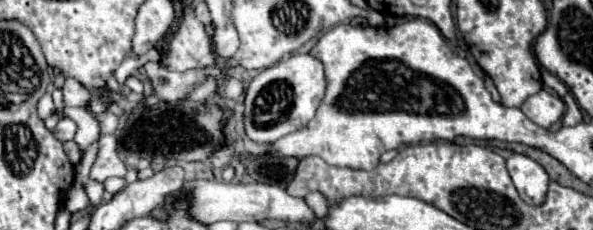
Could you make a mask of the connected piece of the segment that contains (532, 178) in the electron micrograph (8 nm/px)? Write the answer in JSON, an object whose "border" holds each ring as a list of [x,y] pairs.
{"border":[[[514,153],[506,163],[520,197],[528,205],[542,205],[542,201],[546,199],[548,183],[550,183],[546,171],[534,159],[520,153]]]}

